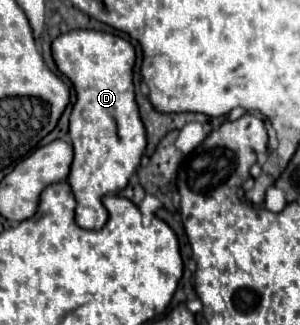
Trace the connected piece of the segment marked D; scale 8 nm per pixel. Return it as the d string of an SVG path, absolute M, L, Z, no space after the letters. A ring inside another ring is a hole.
M72 30L52 44L58 70L68 76L76 90L76 104L70 116L70 138L74 162L68 182L76 196L76 224L86 230L100 230L108 222L102 196L128 186L146 150L146 128L134 94L136 48L114 34L96 30Z

